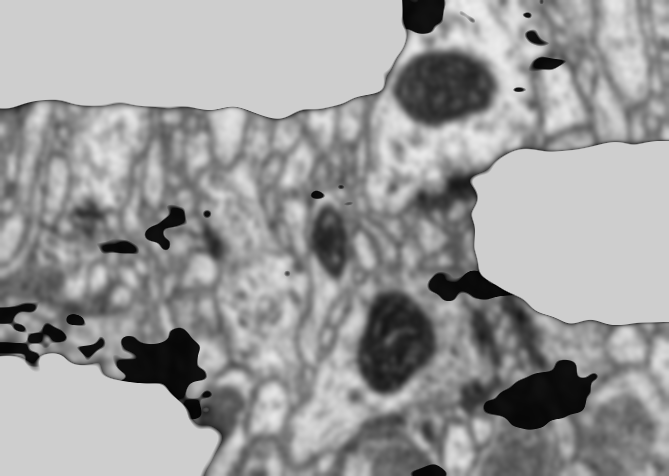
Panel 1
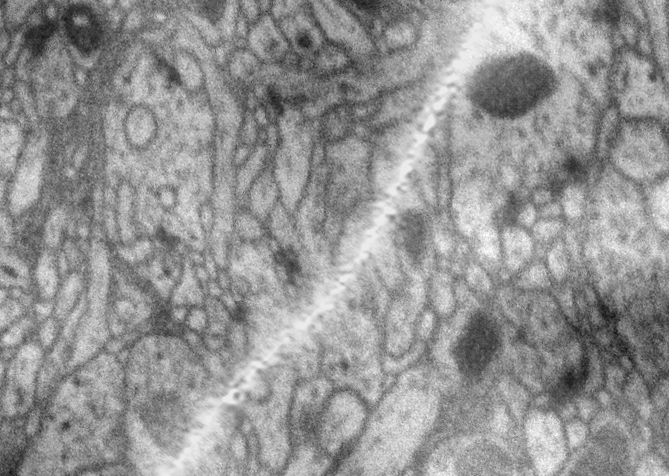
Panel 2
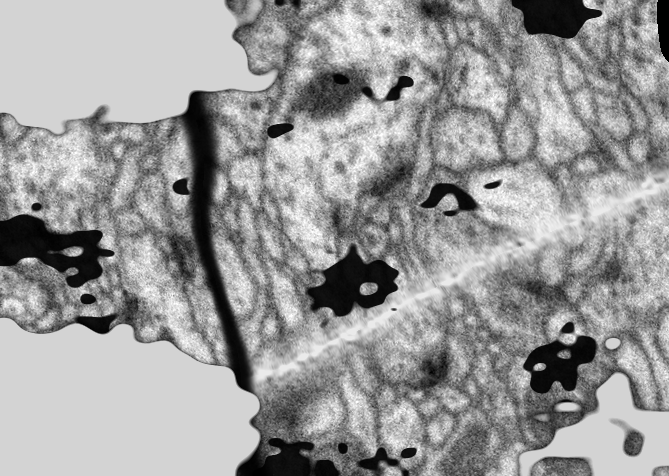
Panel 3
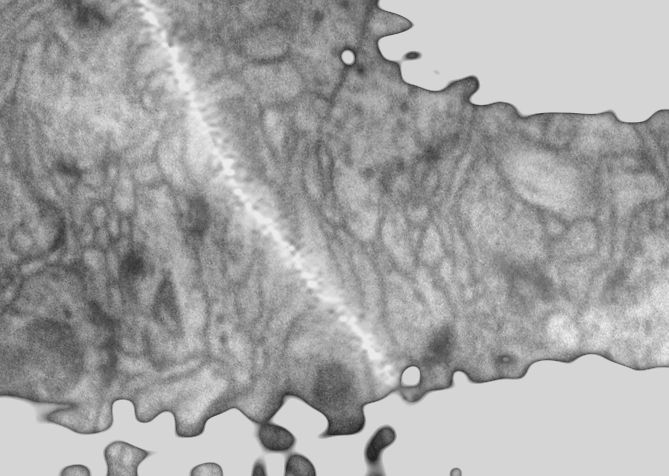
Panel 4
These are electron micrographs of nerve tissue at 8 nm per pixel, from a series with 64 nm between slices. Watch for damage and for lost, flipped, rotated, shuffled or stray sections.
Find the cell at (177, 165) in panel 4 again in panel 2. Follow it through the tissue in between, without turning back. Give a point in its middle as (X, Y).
(263, 195)

